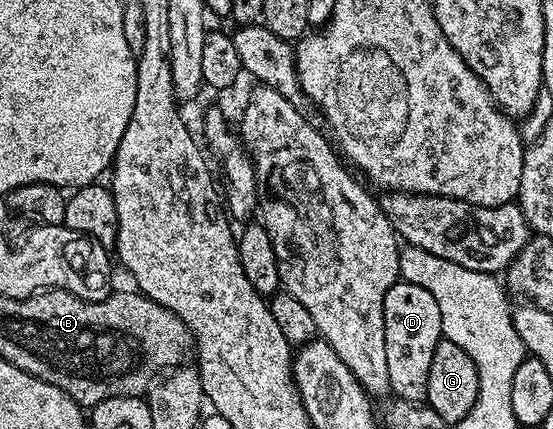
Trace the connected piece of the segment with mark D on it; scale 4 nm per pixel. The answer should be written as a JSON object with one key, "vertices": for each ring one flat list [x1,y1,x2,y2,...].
{"vertices":[[397,282,385,294,385,359,389,365,391,392,398,399,423,402,427,399,429,366,433,350,444,339,437,301,421,285]]}

